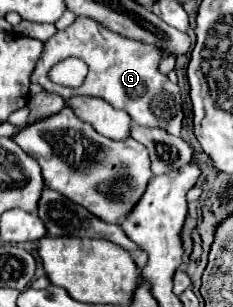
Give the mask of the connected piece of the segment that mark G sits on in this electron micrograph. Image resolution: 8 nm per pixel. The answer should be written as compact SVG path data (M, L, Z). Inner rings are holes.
M78 16L72 26L66 30L56 32L46 44L40 54L40 60L32 72L32 84L40 84L46 92L54 92L58 96L70 98L70 96L98 96L106 100L110 106L124 110L134 124L150 126L150 128L164 128L170 134L180 134L182 126L182 102L178 96L178 86L172 84L164 74L158 72L160 60L166 56L166 52L158 46L144 46L144 42L124 38L94 18ZM76 56L88 64L88 74L78 88L66 88L52 84L46 76L46 70L60 62L62 58Z

